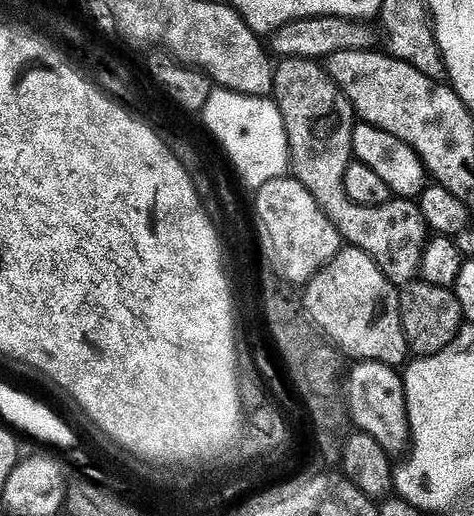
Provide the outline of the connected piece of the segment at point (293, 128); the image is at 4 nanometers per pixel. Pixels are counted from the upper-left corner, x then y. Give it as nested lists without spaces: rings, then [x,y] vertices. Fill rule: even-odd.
[[[288,57],[274,68],[273,95],[285,119],[294,176],[317,199],[344,240],[368,253],[390,281],[402,287],[416,280],[423,246],[429,240],[427,223],[418,204],[411,199],[392,199],[381,207],[365,207],[353,203],[345,191],[345,171],[353,164],[353,131],[357,118],[343,88],[318,60]]]

